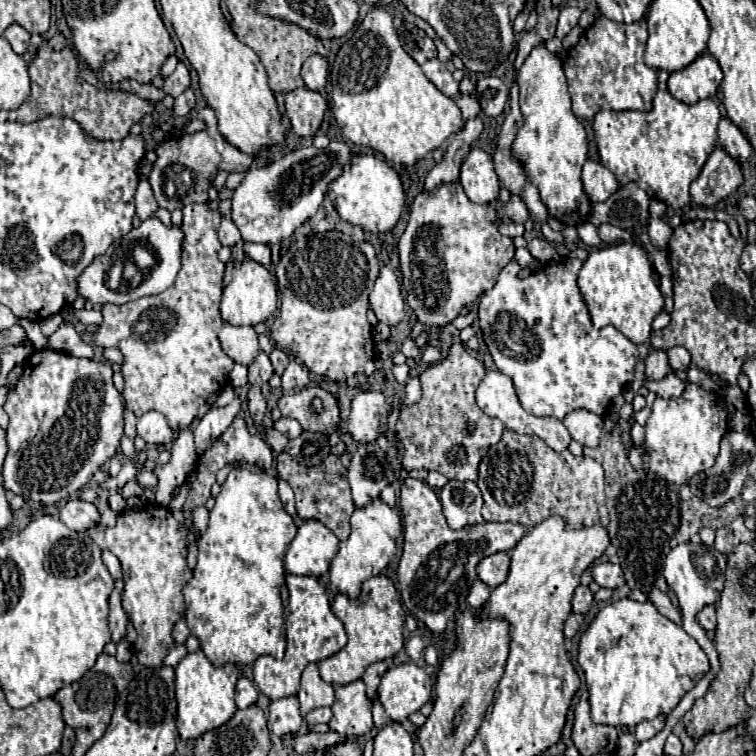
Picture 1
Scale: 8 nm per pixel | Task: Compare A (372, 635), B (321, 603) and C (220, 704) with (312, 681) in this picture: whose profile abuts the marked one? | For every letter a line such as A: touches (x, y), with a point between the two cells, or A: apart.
A: touches (321, 676)
B: touches (301, 674)
C: apart

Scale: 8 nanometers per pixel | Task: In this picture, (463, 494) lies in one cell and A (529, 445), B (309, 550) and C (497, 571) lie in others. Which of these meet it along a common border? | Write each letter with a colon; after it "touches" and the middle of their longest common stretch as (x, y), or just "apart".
A: touches (482, 500)
B: apart
C: apart

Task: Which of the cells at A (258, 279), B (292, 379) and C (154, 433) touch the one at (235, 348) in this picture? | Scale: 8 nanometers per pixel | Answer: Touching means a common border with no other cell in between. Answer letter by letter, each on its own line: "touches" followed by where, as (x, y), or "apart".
A: touches (238, 325)
B: apart
C: apart

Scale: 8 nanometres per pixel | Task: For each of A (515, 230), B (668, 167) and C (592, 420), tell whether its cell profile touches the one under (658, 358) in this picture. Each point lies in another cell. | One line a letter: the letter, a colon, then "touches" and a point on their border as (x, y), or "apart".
A: apart
B: apart
C: apart

